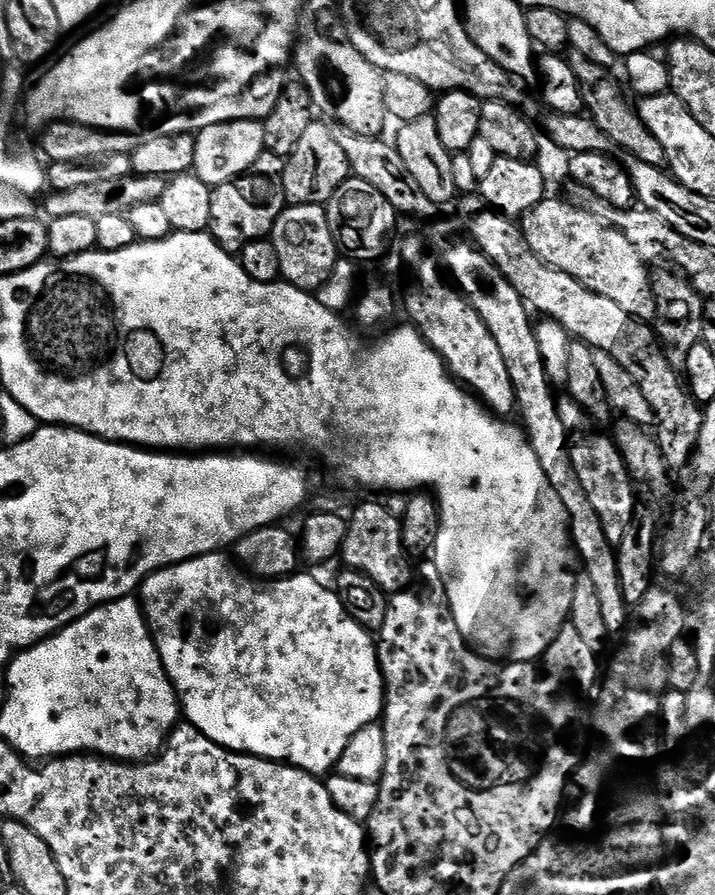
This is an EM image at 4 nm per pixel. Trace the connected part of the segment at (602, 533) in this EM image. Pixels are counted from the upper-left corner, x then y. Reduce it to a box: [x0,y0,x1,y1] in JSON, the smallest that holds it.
[442,243,630,634]

